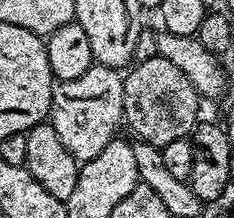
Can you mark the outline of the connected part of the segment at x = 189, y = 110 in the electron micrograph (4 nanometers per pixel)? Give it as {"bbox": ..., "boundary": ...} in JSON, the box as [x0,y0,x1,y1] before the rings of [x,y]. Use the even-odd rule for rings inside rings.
{"bbox":[123,56,202,148],"boundary":[[[157,56],[135,63],[127,73],[123,75],[124,122],[136,133],[135,137],[157,148],[170,144],[170,140],[188,138],[201,117],[202,99],[182,71],[174,68],[170,60]]]}

